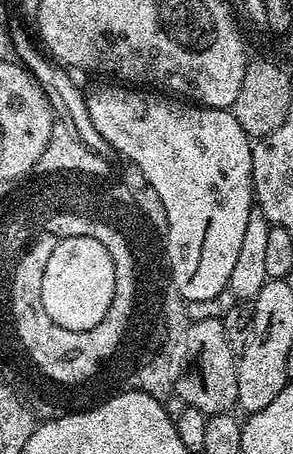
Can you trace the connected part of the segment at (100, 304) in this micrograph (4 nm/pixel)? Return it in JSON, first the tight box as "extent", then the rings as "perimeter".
{"extent":[42,237,112,330],"perimeter":[[[66,237],[57,239],[52,245],[50,260],[42,274],[42,306],[58,326],[66,326],[70,330],[82,330],[98,326],[102,318],[106,318],[108,309],[107,295],[111,293],[112,268],[104,253],[106,246],[90,237]]]}

